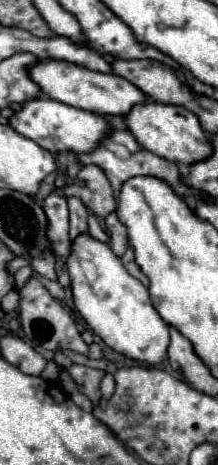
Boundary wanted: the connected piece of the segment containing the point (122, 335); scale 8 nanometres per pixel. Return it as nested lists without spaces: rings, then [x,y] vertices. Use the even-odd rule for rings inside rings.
[[[90,235],[76,237],[76,241],[72,241],[68,273],[78,313],[108,347],[150,365],[158,365],[166,359],[170,345],[168,325],[156,313],[148,289],[124,269],[120,257],[116,257],[106,243],[100,243]]]

